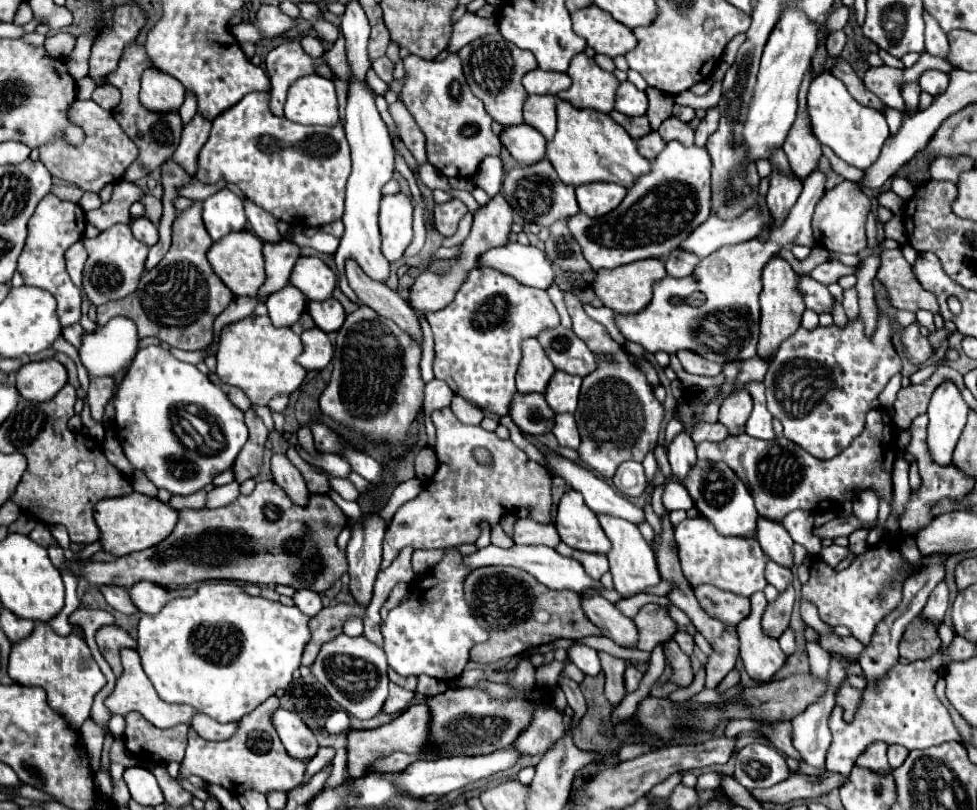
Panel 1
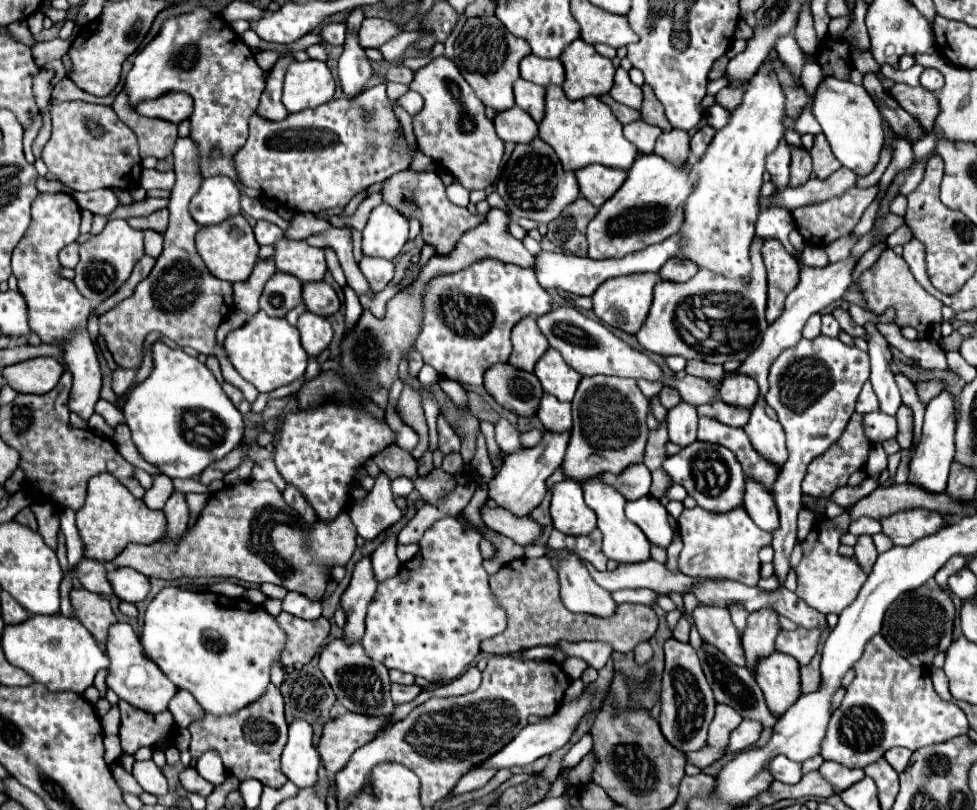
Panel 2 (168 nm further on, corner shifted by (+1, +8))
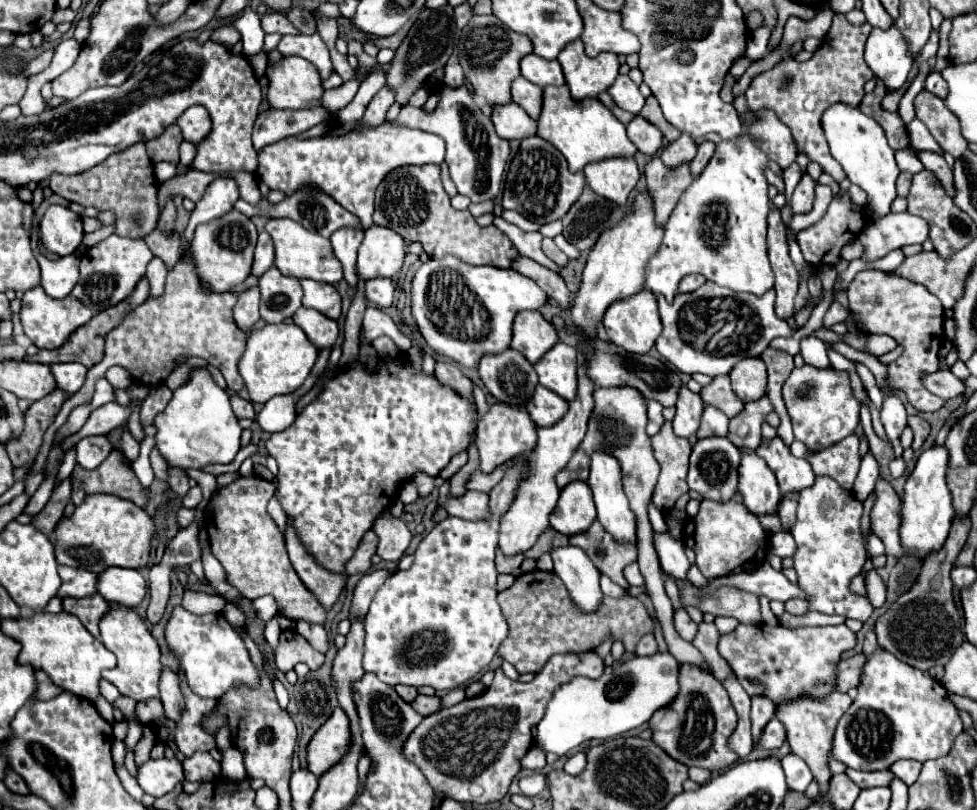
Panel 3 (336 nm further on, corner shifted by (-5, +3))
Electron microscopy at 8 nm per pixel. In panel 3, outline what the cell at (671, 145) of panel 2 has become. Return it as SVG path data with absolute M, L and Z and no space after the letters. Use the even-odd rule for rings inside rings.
M654 156L646 164L646 180L654 194L654 210L658 224L666 224L678 198L692 182L690 166L688 162L682 162L676 168L666 168L666 164L662 164L662 158Z

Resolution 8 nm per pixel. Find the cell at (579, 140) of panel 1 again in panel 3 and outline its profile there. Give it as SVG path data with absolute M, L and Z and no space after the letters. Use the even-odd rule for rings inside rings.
M546 86L544 106L538 118L538 136L556 146L568 160L570 172L584 170L586 164L610 160L610 158L632 158L638 148L628 140L626 126L598 100L584 98L572 100L568 86Z

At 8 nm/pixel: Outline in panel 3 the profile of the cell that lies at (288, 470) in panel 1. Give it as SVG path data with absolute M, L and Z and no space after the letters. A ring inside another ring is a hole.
M286 524L286 548L300 580L316 594L320 604L330 610L346 586L347 579L340 574L326 572L318 562L314 562L314 556L302 548L298 532L294 532L294 524Z

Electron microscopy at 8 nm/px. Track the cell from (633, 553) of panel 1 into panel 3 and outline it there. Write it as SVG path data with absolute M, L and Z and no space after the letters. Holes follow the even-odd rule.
M594 454L592 464L590 464L590 478L588 486L594 492L594 504L598 510L598 522L604 526L606 532L614 538L618 544L632 544L636 546L636 516L626 500L626 494L622 490L622 474L620 474L620 464L608 456L608 454Z

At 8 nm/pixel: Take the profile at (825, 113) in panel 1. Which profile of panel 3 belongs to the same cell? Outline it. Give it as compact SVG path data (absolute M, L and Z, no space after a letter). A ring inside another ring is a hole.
M838 102L826 108L826 112L822 114L822 128L826 132L834 160L840 162L850 182L858 184L868 194L866 202L868 216L870 218L886 216L890 212L892 200L896 198L896 178L900 170L894 160L894 150L886 142L882 126L874 118L866 116L858 106Z

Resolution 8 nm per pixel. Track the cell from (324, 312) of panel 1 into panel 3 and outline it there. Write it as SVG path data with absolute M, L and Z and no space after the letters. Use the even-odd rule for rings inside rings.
M300 280L302 288L304 288L304 300L302 304L306 308L318 310L324 316L338 320L340 312L342 312L342 300L340 294L336 290L336 286L332 284L324 284L324 282L316 282L316 280Z

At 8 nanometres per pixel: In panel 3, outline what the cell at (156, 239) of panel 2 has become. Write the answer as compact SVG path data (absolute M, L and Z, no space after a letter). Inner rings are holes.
M156 256L150 260L148 270L146 270L146 278L150 280L150 294L152 296L160 296L164 290L164 280L166 280L168 268L166 264L162 264L162 260L158 260Z

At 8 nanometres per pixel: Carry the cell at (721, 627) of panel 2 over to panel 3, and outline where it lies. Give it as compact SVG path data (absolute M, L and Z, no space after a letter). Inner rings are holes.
M766 624L758 626L738 626L728 634L720 634L718 650L726 662L736 672L742 688L754 694L766 694L774 704L794 698L798 694L826 696L832 692L836 664L844 650L854 648L856 634L848 626L824 626L824 628L770 628Z

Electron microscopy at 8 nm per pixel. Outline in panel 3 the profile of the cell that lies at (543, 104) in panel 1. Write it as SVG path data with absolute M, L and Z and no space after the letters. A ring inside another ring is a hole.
M520 76L512 84L512 98L518 106L522 106L526 110L528 116L538 120L538 116L542 112L542 88L540 86L536 86Z

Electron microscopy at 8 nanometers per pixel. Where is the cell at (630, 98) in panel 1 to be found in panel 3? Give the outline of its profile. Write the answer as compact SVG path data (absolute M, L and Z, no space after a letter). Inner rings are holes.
M618 76L608 94L614 98L614 102L632 114L638 114L644 108L644 96L640 94L638 86L630 80L630 76Z

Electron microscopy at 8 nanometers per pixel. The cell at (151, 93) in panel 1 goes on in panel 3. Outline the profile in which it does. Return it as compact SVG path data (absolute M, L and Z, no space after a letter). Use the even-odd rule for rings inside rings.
M190 106L178 120L176 124L180 126L184 140L190 140L198 144L208 132L210 132L210 116L206 108L202 106Z

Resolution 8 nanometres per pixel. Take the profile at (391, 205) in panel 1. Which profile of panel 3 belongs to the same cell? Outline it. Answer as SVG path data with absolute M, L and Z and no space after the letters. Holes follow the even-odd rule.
M374 224L366 230L358 250L358 276L364 280L376 276L392 278L396 272L400 272L404 256L406 240L402 240L398 232L390 232L390 228Z

